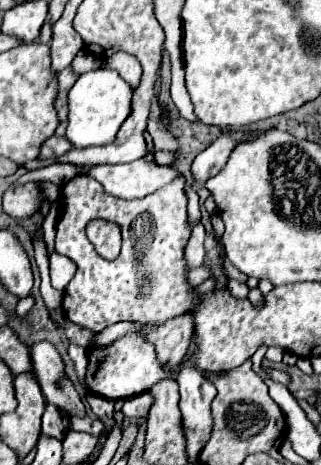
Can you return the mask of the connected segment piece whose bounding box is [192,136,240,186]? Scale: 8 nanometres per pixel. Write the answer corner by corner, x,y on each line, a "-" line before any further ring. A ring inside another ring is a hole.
220,136
212,146
208,146
204,152
200,152
192,164
192,174
198,182
198,186
202,186
208,176
216,174
218,170
224,168
224,164
228,162
232,150
238,146
240,140
236,138
228,138
228,136

